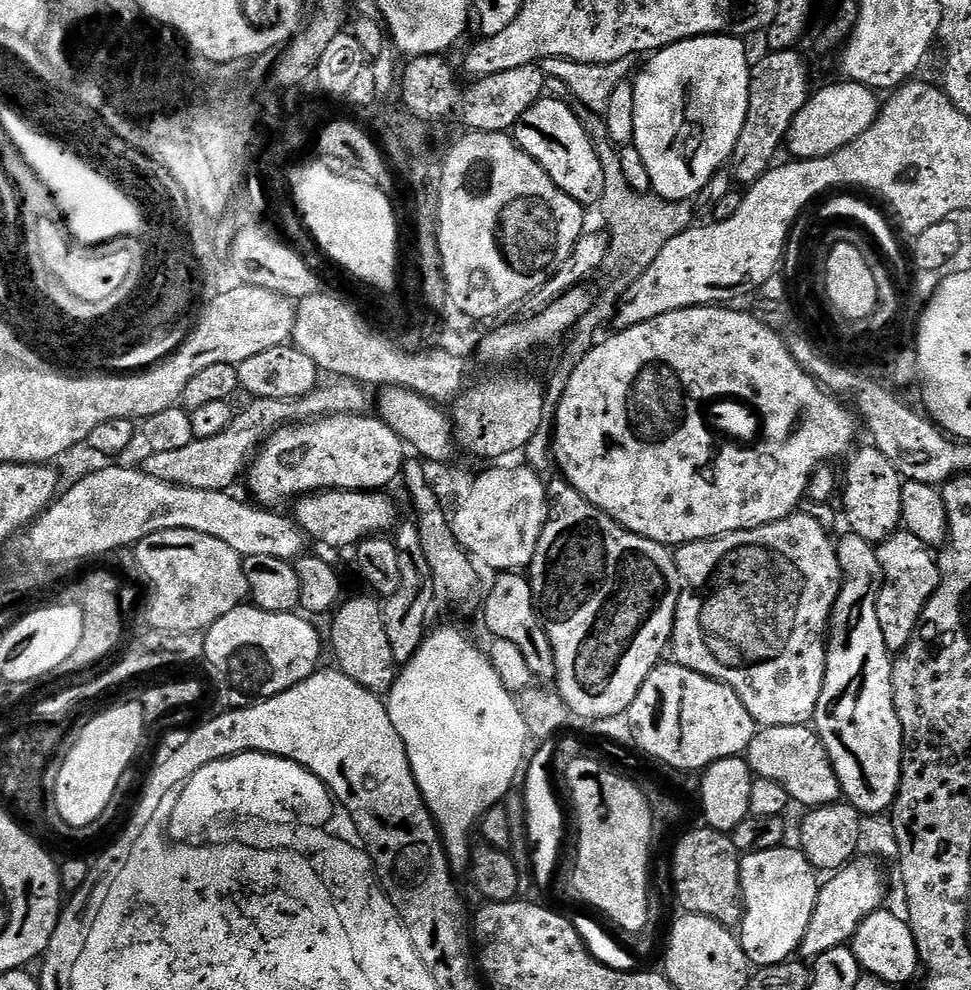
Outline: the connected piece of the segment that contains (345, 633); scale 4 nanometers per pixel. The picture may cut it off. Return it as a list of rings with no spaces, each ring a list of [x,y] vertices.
[[[358,596],[339,605],[333,615],[332,648],[339,671],[353,678],[364,689],[384,696],[397,678],[398,665],[387,640],[383,607],[375,597],[368,596]]]

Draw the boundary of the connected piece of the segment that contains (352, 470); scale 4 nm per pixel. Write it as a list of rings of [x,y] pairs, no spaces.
[[[361,414],[359,416],[326,416],[322,420],[314,420],[311,422],[305,422],[302,424],[289,424],[286,428],[281,428],[263,448],[256,454],[255,460],[252,461],[250,467],[246,472],[246,481],[248,480],[248,488],[252,491],[251,499],[255,501],[257,505],[263,506],[269,510],[279,509],[279,504],[291,505],[297,498],[303,498],[309,494],[315,494],[318,492],[327,492],[329,490],[335,490],[338,492],[371,492],[373,490],[387,489],[387,484],[392,479],[401,475],[404,461],[406,459],[406,445],[401,440],[398,434],[394,434],[394,430],[390,430],[390,426],[384,423],[383,420],[377,418],[372,414]]]

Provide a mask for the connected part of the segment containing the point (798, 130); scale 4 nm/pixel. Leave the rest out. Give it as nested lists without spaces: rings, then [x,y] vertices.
[[[843,83],[817,87],[809,96],[806,106],[798,110],[798,114],[792,119],[786,141],[789,157],[813,160],[834,154],[854,142],[854,138],[861,136],[876,121],[876,115],[880,113],[881,97],[876,97],[879,95],[864,84]]]

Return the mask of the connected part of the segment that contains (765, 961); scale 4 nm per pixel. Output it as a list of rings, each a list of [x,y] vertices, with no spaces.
[[[781,846],[774,850],[762,850],[762,854],[744,854],[740,857],[740,885],[742,886],[742,898],[744,899],[744,918],[738,925],[740,945],[746,954],[749,965],[755,966],[756,968],[784,964],[787,960],[793,959],[799,953],[802,938],[806,938],[808,927],[810,926],[810,918],[814,918],[814,906],[818,902],[818,894],[820,893],[821,886],[821,881],[819,879],[816,880],[816,876],[818,877],[817,869],[813,868],[812,863],[804,857],[804,853],[799,847],[788,847]]]

